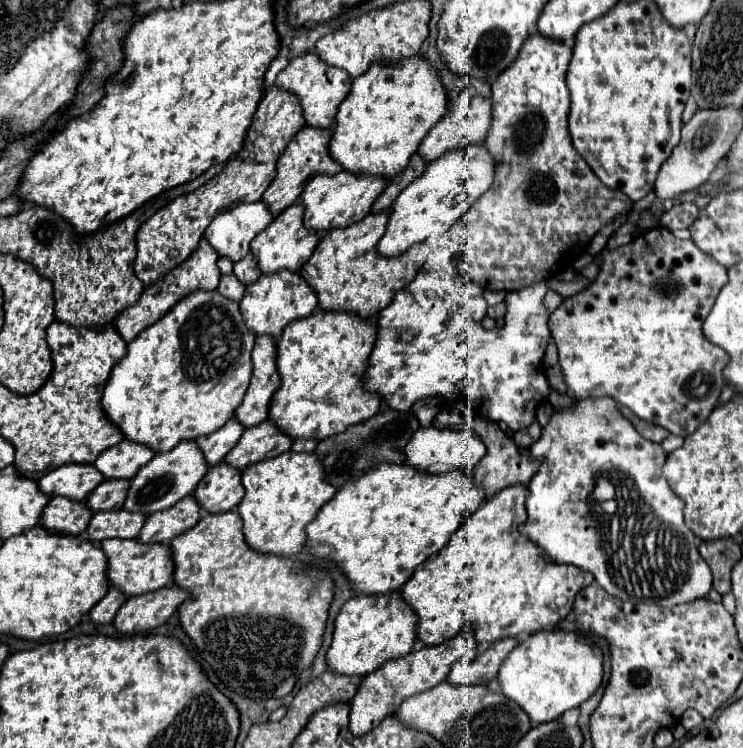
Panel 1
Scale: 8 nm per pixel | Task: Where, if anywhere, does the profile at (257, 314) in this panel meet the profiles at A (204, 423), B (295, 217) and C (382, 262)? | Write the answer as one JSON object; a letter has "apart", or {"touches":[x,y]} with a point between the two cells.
{"A":{"touches":[244,321]},"B":{"touches":[282,269]},"C":{"touches":[314,290]}}

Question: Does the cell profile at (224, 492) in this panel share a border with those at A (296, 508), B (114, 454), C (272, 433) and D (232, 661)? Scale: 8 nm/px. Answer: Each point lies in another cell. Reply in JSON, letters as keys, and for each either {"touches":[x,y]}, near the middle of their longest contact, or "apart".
{"A":{"touches":[244,489]},"B":"apart","C":{"touches":[233,465]},"D":{"touches":[220,512]}}

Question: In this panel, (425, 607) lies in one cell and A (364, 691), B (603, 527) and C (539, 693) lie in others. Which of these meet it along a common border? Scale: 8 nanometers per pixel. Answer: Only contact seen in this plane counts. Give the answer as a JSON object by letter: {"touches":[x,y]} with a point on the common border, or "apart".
{"A":{"touches":[455,635]},"B":{"touches":[542,547]},"C":{"touches":[538,631]}}

